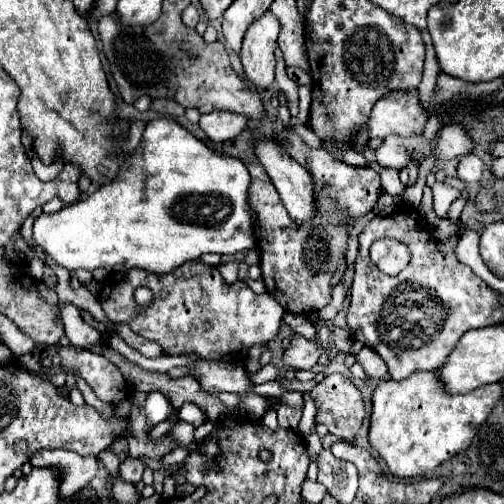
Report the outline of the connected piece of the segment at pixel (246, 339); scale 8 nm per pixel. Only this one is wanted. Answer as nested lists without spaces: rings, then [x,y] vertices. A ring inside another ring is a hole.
[[[190,262],[176,272],[170,272],[168,276],[156,276],[154,274],[154,302],[150,308],[144,308],[142,312],[134,304],[134,290],[140,286],[148,286],[152,280],[152,272],[144,272],[138,268],[132,268],[128,272],[110,274],[98,292],[98,300],[108,316],[110,322],[122,324],[126,322],[136,334],[140,334],[146,340],[152,340],[162,346],[166,354],[198,354],[204,360],[224,360],[232,364],[244,364],[248,358],[248,350],[254,344],[266,344],[278,334],[280,318],[284,314],[284,308],[280,310],[280,304],[270,294],[254,294],[244,282],[234,282],[232,286],[226,284],[220,276],[220,272],[214,266],[206,266],[202,262]]]

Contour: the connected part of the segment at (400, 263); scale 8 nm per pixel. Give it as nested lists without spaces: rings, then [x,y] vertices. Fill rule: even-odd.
[[[381,238],[370,247],[370,258],[382,272],[398,274],[410,260],[410,252],[404,244],[390,238]]]

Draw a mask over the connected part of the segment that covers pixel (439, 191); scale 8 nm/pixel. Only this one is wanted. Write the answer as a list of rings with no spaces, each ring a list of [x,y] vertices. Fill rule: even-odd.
[[[436,182],[431,187],[431,190],[433,193],[434,214],[436,214],[438,218],[446,218],[450,204],[452,204],[456,198],[460,198],[460,190],[450,188],[450,185],[443,182]]]

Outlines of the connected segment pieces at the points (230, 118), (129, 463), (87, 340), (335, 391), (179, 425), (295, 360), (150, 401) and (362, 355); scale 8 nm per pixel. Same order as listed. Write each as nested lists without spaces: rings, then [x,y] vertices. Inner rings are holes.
[[[212,112],[200,118],[200,128],[214,144],[224,144],[236,138],[248,124],[246,116],[230,112]]]
[[[124,458],[122,462],[120,462],[120,470],[118,470],[118,476],[122,478],[122,480],[126,480],[126,482],[130,482],[130,484],[138,484],[140,480],[142,480],[142,472],[144,472],[144,464],[140,462],[140,460],[136,460],[136,458]]]
[[[72,304],[62,306],[60,318],[64,322],[64,332],[66,338],[72,342],[76,348],[88,348],[88,344],[102,344],[102,332],[86,324],[80,316],[80,310]]]
[[[344,374],[326,376],[312,392],[316,406],[316,422],[326,424],[330,434],[350,440],[364,418],[360,390]]]
[[[176,422],[176,424],[168,430],[168,434],[170,434],[170,438],[172,438],[178,446],[188,448],[188,446],[194,442],[194,430],[196,430],[194,424],[188,424],[188,422]]]
[[[296,334],[282,356],[282,364],[288,370],[312,370],[318,362],[318,356],[320,356],[318,344]]]
[[[150,392],[146,402],[140,406],[140,410],[144,412],[144,416],[150,422],[150,426],[156,426],[158,422],[162,422],[162,420],[166,420],[170,416],[172,406],[170,406],[170,402],[168,402],[168,398],[164,394]]]
[[[366,346],[356,354],[356,362],[364,368],[364,372],[366,372],[370,378],[382,380],[382,378],[388,376],[388,370],[386,370],[384,360],[382,360],[376,352],[372,352],[370,348],[366,348]]]

